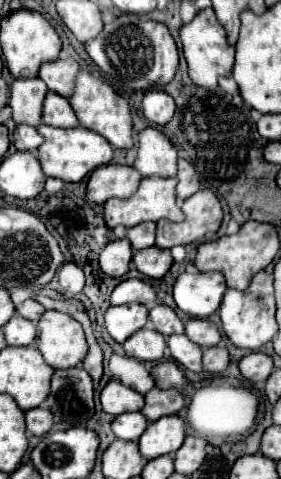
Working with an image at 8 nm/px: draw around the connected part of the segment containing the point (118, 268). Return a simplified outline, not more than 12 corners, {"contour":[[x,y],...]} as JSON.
{"contour":[[113,240],[101,250],[99,266],[121,278],[133,258],[127,240]]}

